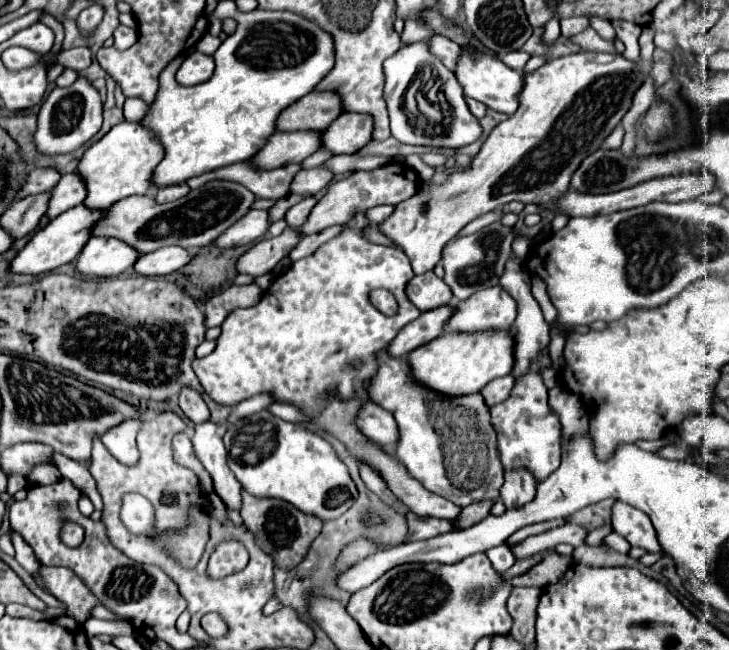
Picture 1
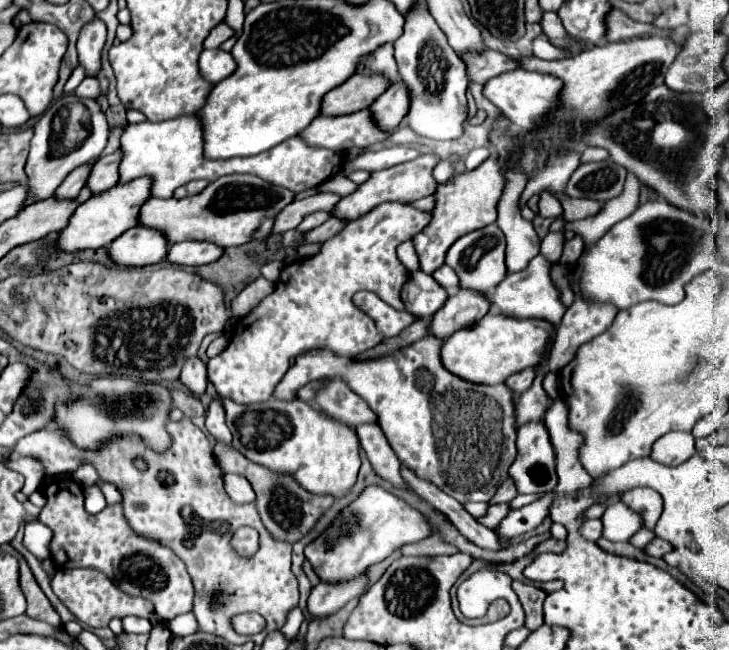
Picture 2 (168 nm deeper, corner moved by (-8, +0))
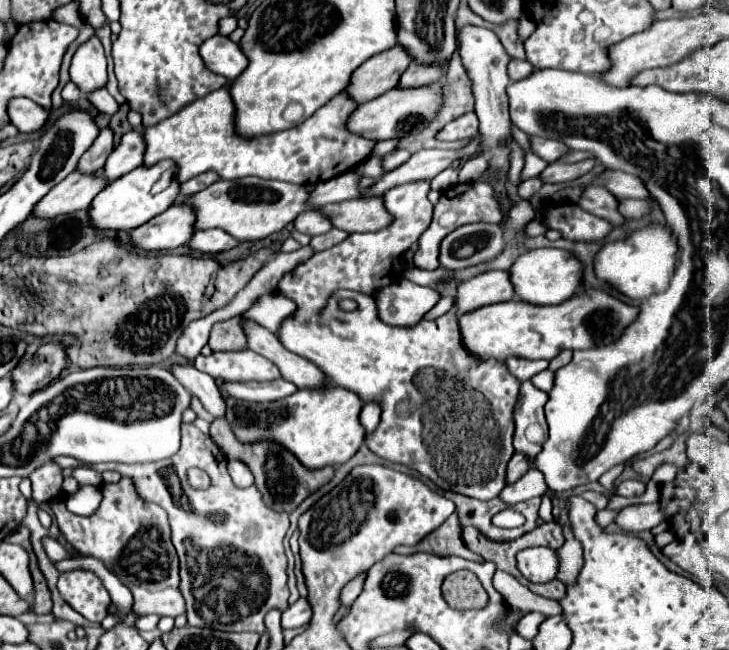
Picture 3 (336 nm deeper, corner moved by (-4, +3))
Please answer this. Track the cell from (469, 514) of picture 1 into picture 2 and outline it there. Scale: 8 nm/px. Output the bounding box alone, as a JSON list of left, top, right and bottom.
[490,476,518,504]

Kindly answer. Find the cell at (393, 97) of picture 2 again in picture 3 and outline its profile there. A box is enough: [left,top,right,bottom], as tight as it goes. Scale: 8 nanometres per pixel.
[398,63,444,89]

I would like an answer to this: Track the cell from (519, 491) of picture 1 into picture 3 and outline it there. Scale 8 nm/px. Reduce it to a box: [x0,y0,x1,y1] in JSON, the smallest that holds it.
[514,381,548,467]

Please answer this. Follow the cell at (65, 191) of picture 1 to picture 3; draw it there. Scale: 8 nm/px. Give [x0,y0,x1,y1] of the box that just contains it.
[104,131,144,181]

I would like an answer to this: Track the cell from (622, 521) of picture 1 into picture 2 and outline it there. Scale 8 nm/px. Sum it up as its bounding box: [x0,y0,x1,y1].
[620,488,662,530]

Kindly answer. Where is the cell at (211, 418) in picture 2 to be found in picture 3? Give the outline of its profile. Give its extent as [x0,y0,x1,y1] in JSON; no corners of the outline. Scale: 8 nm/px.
[172,363,224,417]

